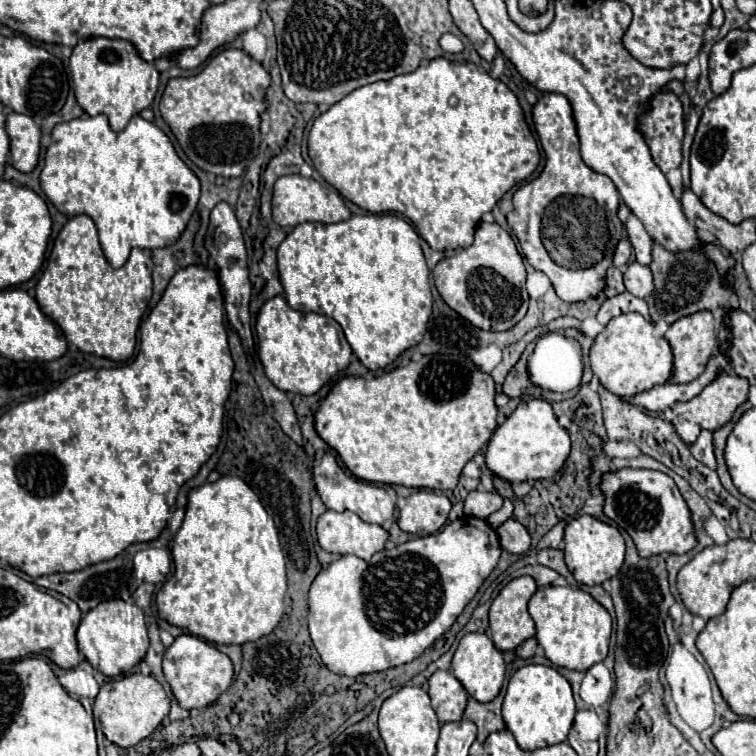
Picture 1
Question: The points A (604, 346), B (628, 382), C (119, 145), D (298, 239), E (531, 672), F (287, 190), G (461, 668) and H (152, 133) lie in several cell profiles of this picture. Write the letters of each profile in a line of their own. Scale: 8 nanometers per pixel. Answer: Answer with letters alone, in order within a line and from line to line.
A B
C H
D
E
F
G

